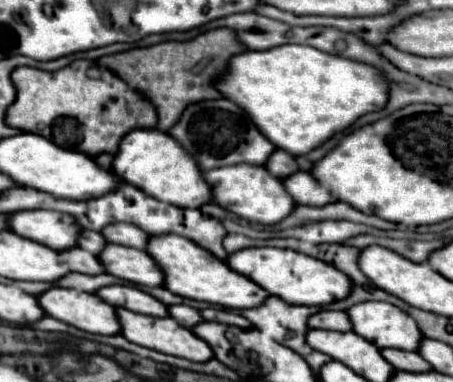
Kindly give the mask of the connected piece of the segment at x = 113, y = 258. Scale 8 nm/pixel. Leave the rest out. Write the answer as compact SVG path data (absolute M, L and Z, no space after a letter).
M107 244L97 254L97 258L107 274L113 274L121 280L141 286L161 286L163 274L143 250L135 250L119 244Z

